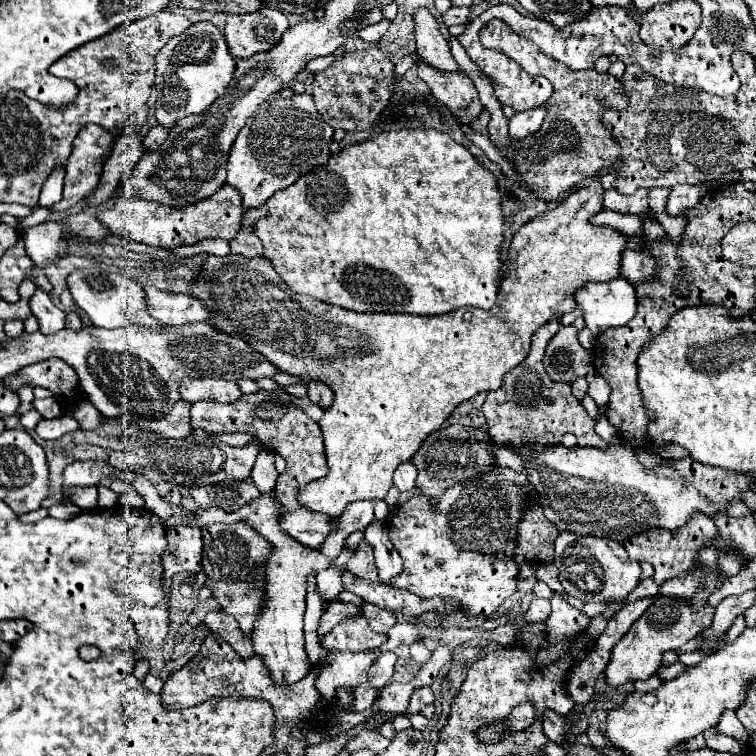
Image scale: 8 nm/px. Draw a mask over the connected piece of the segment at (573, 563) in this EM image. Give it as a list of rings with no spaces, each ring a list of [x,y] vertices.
[[[560,533],[556,537],[554,565],[560,571],[560,583],[566,595],[592,603],[622,599],[640,581],[640,565],[630,561],[620,541],[610,537],[580,537],[578,533]]]

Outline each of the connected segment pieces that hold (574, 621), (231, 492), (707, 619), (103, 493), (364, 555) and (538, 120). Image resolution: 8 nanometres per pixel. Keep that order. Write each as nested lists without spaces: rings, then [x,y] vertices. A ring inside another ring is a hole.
[[[552,593],[550,603],[552,603],[552,613],[550,613],[548,623],[546,623],[548,635],[572,637],[588,627],[590,617],[584,615],[580,609],[572,607],[560,593]]]
[[[250,477],[244,481],[226,479],[221,483],[206,485],[206,487],[188,485],[188,491],[200,509],[220,507],[224,511],[236,511],[248,501],[260,497],[260,491],[254,487]]]
[[[662,595],[656,601],[656,605],[650,605],[648,611],[630,627],[630,631],[614,645],[612,659],[604,669],[606,683],[610,687],[618,687],[630,681],[634,683],[640,679],[650,679],[662,663],[662,653],[668,649],[682,647],[686,641],[694,639],[700,631],[710,627],[712,617],[714,617],[714,609],[710,605],[706,605],[702,611],[694,611],[684,601]]]
[[[98,485],[96,489],[100,489],[98,507],[114,507],[114,505],[116,505],[116,501],[118,501],[118,495],[116,495],[112,489],[108,489],[108,487],[102,487],[102,485]]]
[[[362,543],[352,559],[346,563],[346,569],[352,571],[356,577],[368,579],[368,581],[380,581],[378,573],[376,573],[376,563],[374,563],[374,555],[372,555],[372,547],[368,543]]]
[[[540,105],[532,111],[524,111],[524,113],[514,113],[514,117],[510,119],[510,137],[528,137],[532,133],[536,133],[544,121],[544,117],[548,115],[546,105]]]

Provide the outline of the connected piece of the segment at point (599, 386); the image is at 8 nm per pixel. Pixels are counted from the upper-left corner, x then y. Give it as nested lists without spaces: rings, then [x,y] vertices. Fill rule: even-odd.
[[[592,369],[592,373],[588,373],[588,395],[596,401],[596,405],[606,405],[608,397],[610,397],[610,385]]]

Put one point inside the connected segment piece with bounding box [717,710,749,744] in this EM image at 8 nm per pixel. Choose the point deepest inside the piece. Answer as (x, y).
(729, 724)

